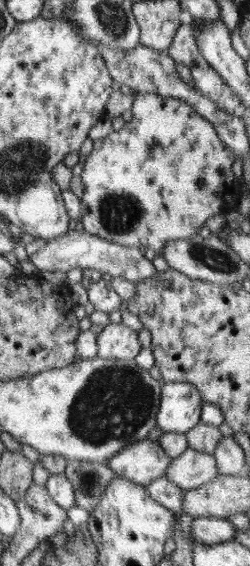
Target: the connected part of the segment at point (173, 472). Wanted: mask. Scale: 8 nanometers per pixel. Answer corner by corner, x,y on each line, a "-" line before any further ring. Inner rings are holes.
187,448
179,457
172,458
165,476
185,491
211,483
218,474
213,454

